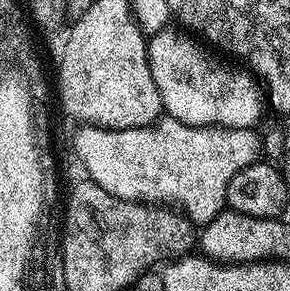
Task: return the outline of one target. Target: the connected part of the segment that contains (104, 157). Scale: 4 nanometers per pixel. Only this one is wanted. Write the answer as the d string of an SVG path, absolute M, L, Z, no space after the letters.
M164 117L153 126L106 130L86 126L78 133L80 167L105 192L130 202L178 207L196 224L206 224L227 206L227 185L241 168L260 161L263 142L258 129L190 126Z

